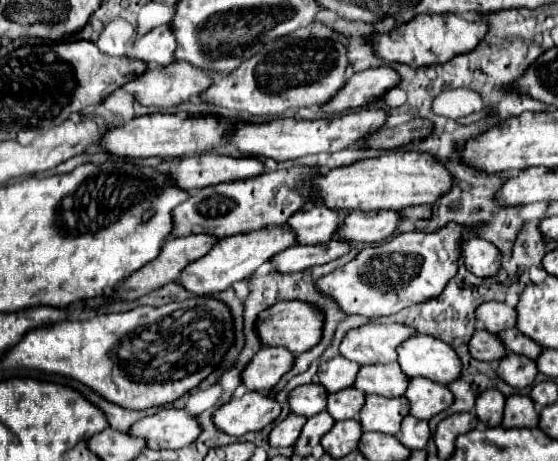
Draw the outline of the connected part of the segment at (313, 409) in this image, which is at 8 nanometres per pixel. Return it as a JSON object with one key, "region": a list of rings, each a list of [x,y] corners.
{"region":[[[314,382],[298,386],[288,394],[288,406],[290,406],[290,412],[310,418],[326,410],[326,390]]]}

